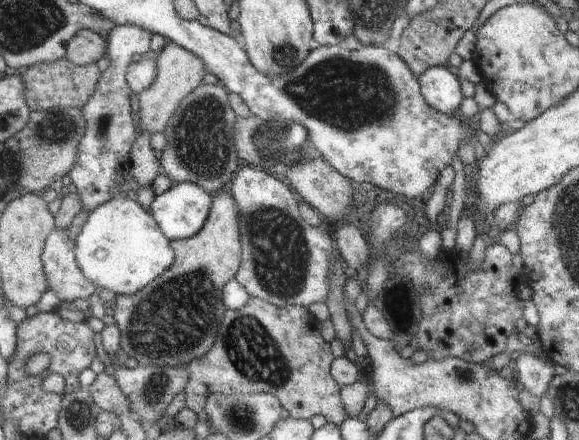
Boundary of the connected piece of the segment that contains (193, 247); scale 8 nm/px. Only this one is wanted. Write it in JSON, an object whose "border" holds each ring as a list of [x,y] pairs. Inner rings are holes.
{"border":[[[229,193],[215,194],[214,206],[210,212],[210,218],[207,220],[207,223],[203,226],[202,230],[190,239],[173,239],[170,241],[170,244],[174,249],[174,263],[167,268],[165,272],[162,272],[157,279],[153,280],[153,282],[149,283],[146,287],[143,287],[142,290],[133,294],[116,295],[115,306],[113,306],[109,312],[115,318],[115,324],[120,330],[120,348],[127,353],[128,358],[135,358],[138,364],[143,366],[167,365],[168,367],[187,368],[192,360],[203,359],[209,353],[211,346],[213,346],[213,340],[215,340],[215,334],[217,334],[217,328],[219,328],[219,324],[223,322],[223,318],[226,314],[227,308],[222,301],[222,288],[227,282],[234,279],[234,276],[238,272],[238,268],[241,266],[242,243],[241,233],[238,228],[238,211],[232,196]]]}

